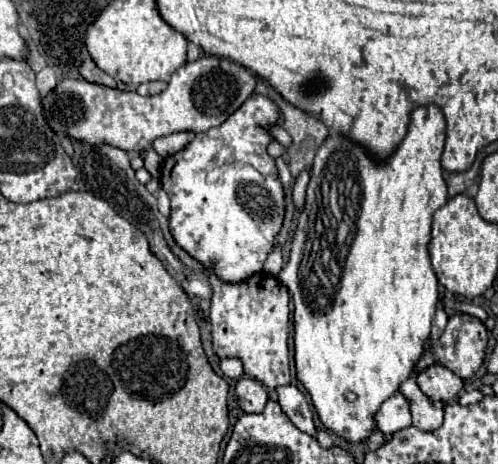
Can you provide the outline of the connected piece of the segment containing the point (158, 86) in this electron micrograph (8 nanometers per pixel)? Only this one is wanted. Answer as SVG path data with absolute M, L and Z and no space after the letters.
M160 80L144 82L138 86L138 94L140 96L152 96L152 94L160 94L164 88L166 88L166 82L160 82Z

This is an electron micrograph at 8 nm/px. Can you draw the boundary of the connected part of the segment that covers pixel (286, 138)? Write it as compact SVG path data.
M274 124L274 126L270 126L268 128L268 134L274 138L274 140L278 140L280 144L284 144L284 146L290 146L290 142L292 142L292 138L290 138L290 134L280 126L280 124Z

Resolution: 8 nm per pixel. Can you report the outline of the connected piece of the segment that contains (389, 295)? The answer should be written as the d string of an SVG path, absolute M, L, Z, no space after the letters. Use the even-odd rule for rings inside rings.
M432 104L430 106L420 106L412 112L406 138L396 148L396 152L384 162L374 162L370 158L370 154L366 154L360 146L356 146L354 142L346 140L344 136L332 132L330 138L316 152L314 166L312 166L312 178L310 178L310 184L308 184L308 198L306 198L306 206L304 206L304 210L300 214L300 220L298 220L298 230L296 230L296 236L294 236L294 242L292 242L290 262L278 274L278 280L288 288L288 292L292 292L292 302L294 302L296 376L302 382L302 386L308 390L310 400L312 400L312 404L318 412L320 422L330 432L334 432L340 438L344 438L348 442L354 442L354 444L364 442L376 430L376 412L380 410L382 402L392 398L400 390L400 384L412 374L412 368L416 366L420 354L424 352L424 346L426 346L428 336L430 336L432 318L434 318L434 312L436 312L436 306L438 306L438 280L436 280L436 274L432 270L428 246L430 246L430 238L432 238L430 236L432 214L440 206L444 206L444 202L448 200L446 184L444 184L442 170L440 170L440 156L442 156L442 150L444 150L444 140L446 140L446 120L444 120L442 110L438 106L432 106ZM310 294L328 294L326 300L324 300L322 310L314 308L310 304ZM348 392L356 394L356 402L360 402L360 406L352 406L352 402L346 400Z

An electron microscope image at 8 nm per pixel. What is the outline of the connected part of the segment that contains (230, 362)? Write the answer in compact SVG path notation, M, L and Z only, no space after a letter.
M220 358L220 370L228 378L240 378L242 376L242 360L240 358Z

